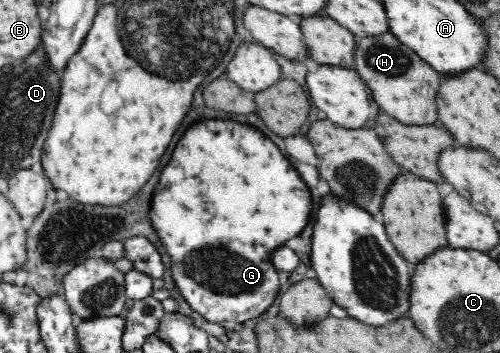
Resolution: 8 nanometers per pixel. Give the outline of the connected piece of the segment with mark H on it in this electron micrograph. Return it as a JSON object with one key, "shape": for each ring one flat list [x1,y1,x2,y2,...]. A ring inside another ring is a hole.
{"shape":[[391,31,354,36,352,68,360,74,373,95,378,111,389,114,405,125,437,123,435,92,440,72,403,44]]}

